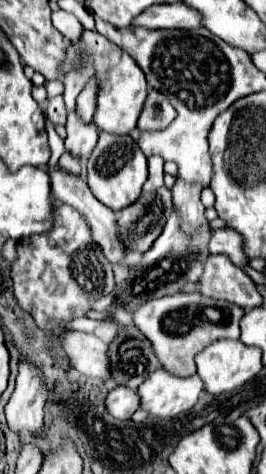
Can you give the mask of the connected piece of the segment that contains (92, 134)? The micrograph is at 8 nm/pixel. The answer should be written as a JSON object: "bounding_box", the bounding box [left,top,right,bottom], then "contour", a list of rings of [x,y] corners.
{"bounding_box":[66,109,98,161],"contour":[[[76,109],[68,113],[68,121],[66,121],[66,149],[74,155],[78,155],[82,161],[86,161],[98,141],[98,129],[94,123],[84,123]]]}

